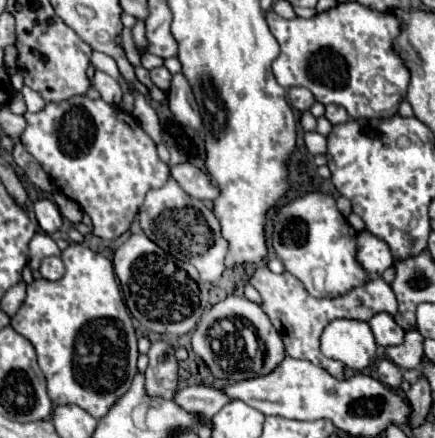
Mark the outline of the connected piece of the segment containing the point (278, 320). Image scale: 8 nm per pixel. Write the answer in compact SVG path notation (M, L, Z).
M260 266L254 276L250 278L250 284L260 292L264 304L262 310L268 314L270 322L274 324L274 328L280 332L284 346L286 346L286 354L292 358L300 358L300 360L308 360L320 368L324 368L328 374L332 374L336 380L344 380L344 364L337 360L326 358L320 352L320 334L326 328L326 324L330 324L336 318L348 318L348 320L362 320L368 322L374 314L378 312L386 312L390 316L396 314L396 296L390 288L388 282L384 282L382 278L374 278L368 284L354 288L350 292L346 292L344 296L338 298L324 298L318 300L314 296L310 296L306 292L306 288L302 286L302 282L292 276L290 272L282 272L282 274L274 274L270 272L266 266Z

